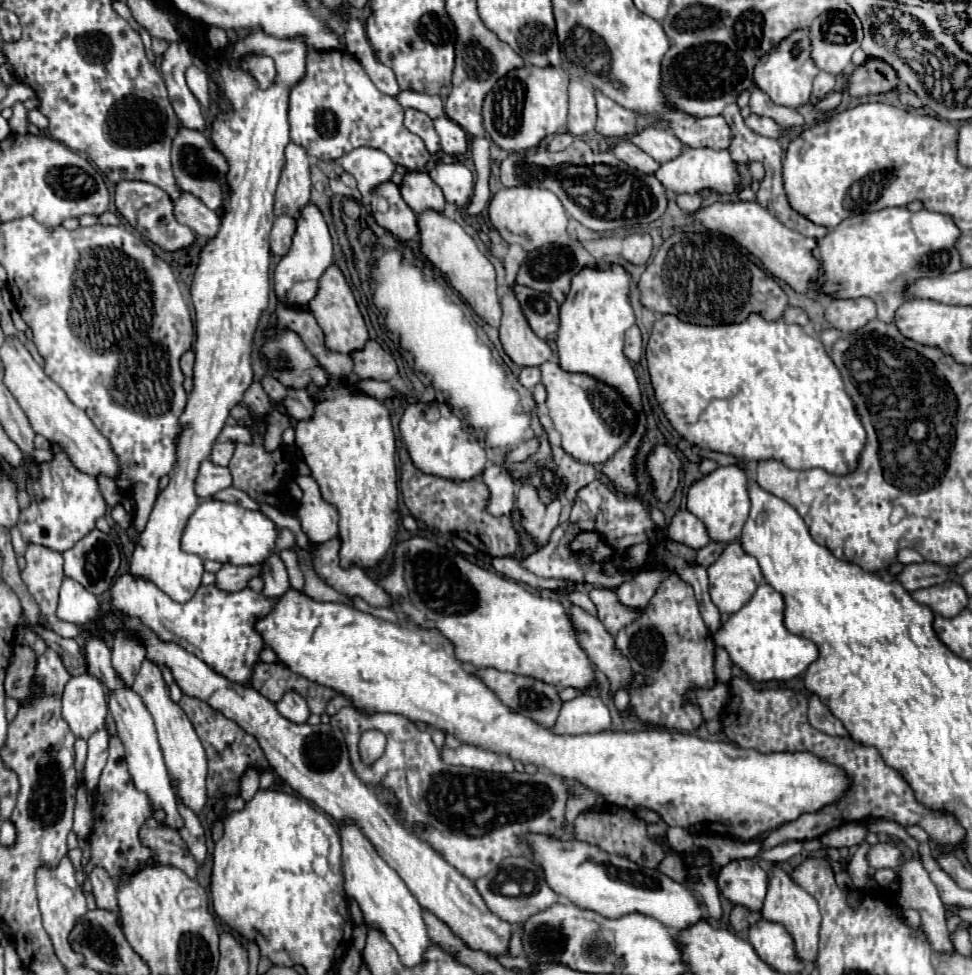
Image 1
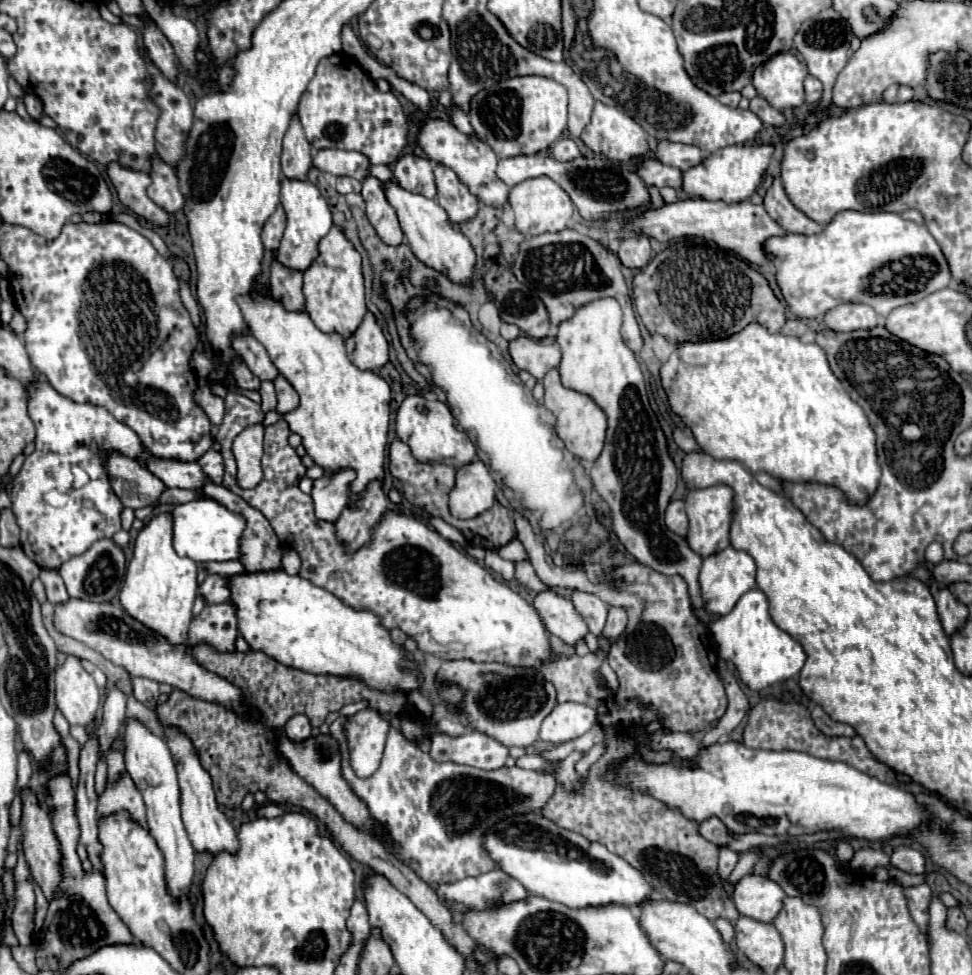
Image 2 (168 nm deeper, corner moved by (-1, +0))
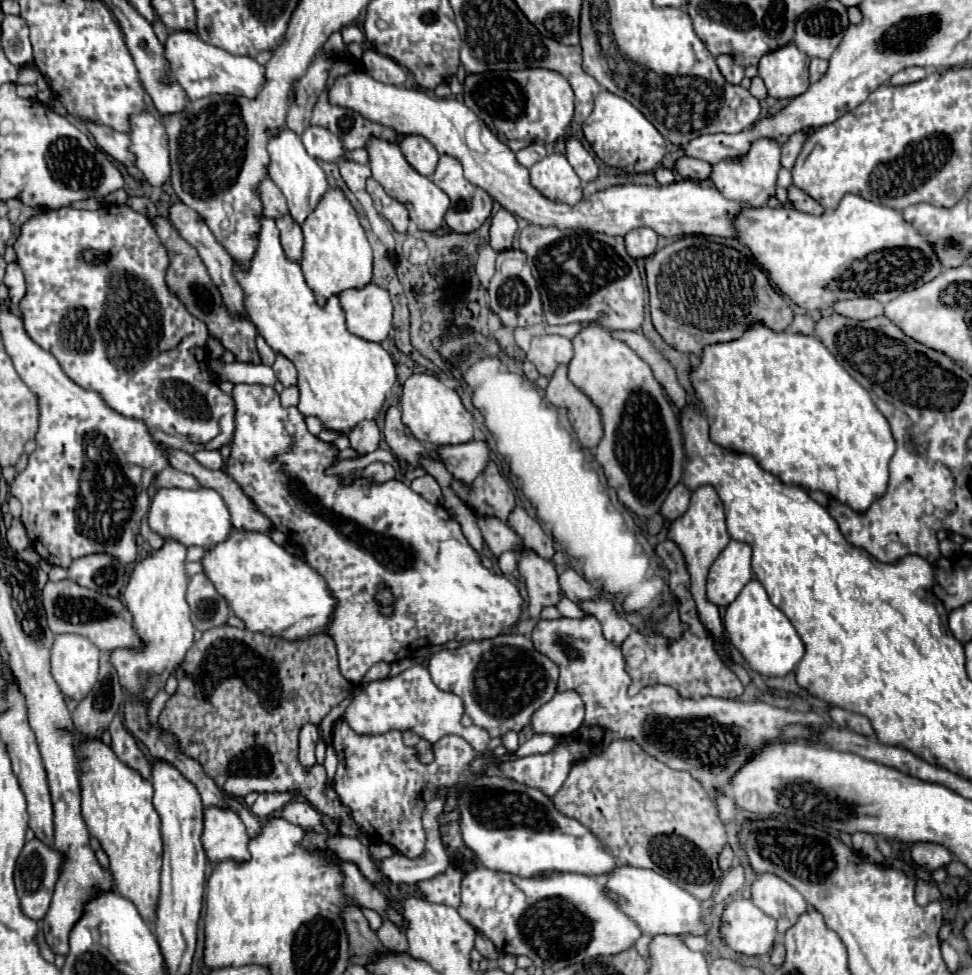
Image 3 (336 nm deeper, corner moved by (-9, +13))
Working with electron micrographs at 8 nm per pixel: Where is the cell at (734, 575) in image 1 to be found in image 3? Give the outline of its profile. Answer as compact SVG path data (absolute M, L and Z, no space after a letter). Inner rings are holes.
M738 540L728 542L722 554L714 560L708 574L706 596L712 604L728 606L736 600L746 582L752 580L750 558L752 558L752 548L746 542Z

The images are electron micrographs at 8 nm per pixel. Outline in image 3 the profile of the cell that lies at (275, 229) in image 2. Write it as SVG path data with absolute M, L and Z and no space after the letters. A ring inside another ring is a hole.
M264 176L264 180L258 184L256 192L260 196L260 202L262 202L266 218L278 220L278 216L282 216L282 212L288 212L286 198L282 196L280 188L270 180L270 176Z

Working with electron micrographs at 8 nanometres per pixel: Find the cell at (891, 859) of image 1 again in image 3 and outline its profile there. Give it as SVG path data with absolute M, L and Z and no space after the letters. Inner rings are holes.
M918 842L918 844L912 846L912 860L916 862L916 866L920 866L928 872L934 872L934 870L944 868L946 864L950 864L954 860L954 856L942 844Z

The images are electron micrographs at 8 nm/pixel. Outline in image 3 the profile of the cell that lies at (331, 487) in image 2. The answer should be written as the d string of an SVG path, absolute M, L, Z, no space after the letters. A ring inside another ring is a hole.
M362 420L358 422L352 432L348 434L350 438L350 446L356 448L360 454L372 452L378 448L378 440L380 440L380 430L376 420Z

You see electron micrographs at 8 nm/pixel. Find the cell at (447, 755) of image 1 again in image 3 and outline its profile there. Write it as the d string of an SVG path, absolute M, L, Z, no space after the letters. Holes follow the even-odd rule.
M412 664L412 668L400 672L398 676L362 684L344 712L344 720L356 732L384 734L388 730L412 730L430 744L436 744L440 738L454 734L462 736L476 752L486 752L490 742L488 732L476 726L464 728L460 724L460 718L462 718L462 700L452 698L452 692L440 690L432 682L428 670L422 664Z

